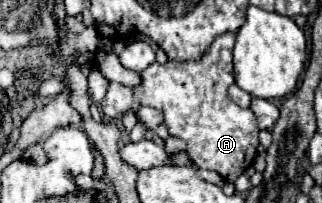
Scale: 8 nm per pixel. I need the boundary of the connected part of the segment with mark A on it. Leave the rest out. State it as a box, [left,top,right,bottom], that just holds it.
[100,32,258,182]

